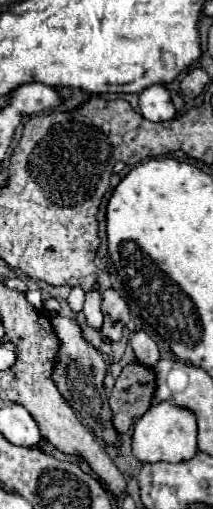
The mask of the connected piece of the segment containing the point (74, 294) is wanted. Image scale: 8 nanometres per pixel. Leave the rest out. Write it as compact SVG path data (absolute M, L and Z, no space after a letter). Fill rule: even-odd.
M75 286L75 288L71 290L69 298L67 298L67 304L69 304L69 308L77 314L77 312L83 310L83 302L85 302L85 292L83 292L79 286Z

